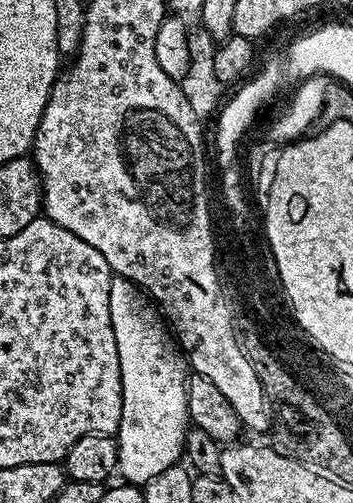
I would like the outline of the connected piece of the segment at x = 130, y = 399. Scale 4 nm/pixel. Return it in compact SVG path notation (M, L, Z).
M114 277L111 281L111 329L115 329L123 385L123 413L115 436L117 466L126 484L144 485L182 458L185 435L191 429L188 413L190 372L187 370L187 360L160 310L154 306L148 294L129 279Z

